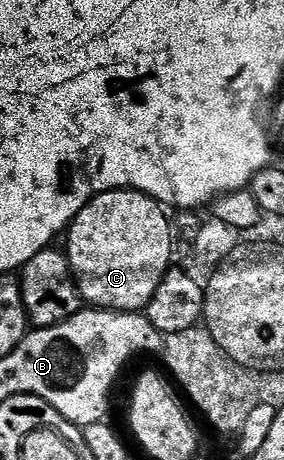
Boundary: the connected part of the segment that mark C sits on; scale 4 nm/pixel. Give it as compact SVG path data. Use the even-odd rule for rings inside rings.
M117 189L102 191L86 204L66 228L66 254L72 274L85 304L96 309L140 313L154 297L155 290L167 274L172 259L173 224L164 216L165 208L142 191Z

